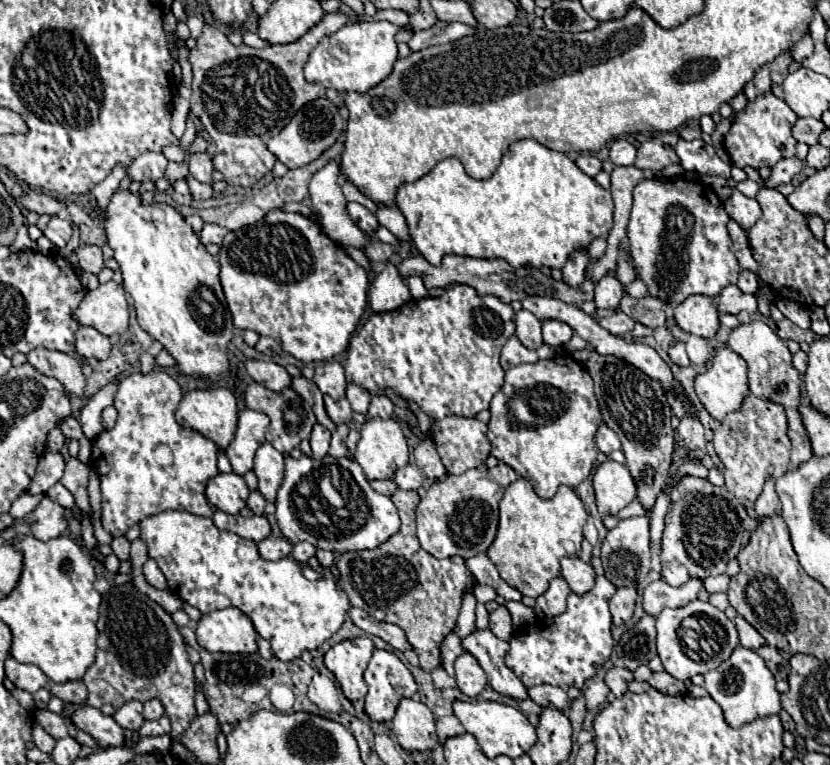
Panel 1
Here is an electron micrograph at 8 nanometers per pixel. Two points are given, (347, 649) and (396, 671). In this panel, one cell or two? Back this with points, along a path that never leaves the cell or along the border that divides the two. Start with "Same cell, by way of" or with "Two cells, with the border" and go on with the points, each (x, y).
Two cells, with the border (365, 699), (366, 694), (368, 693), (368, 685), (364, 680), (364, 672), (365, 669), (368, 667), (369, 661), (371, 660), (373, 651), (375, 649)

